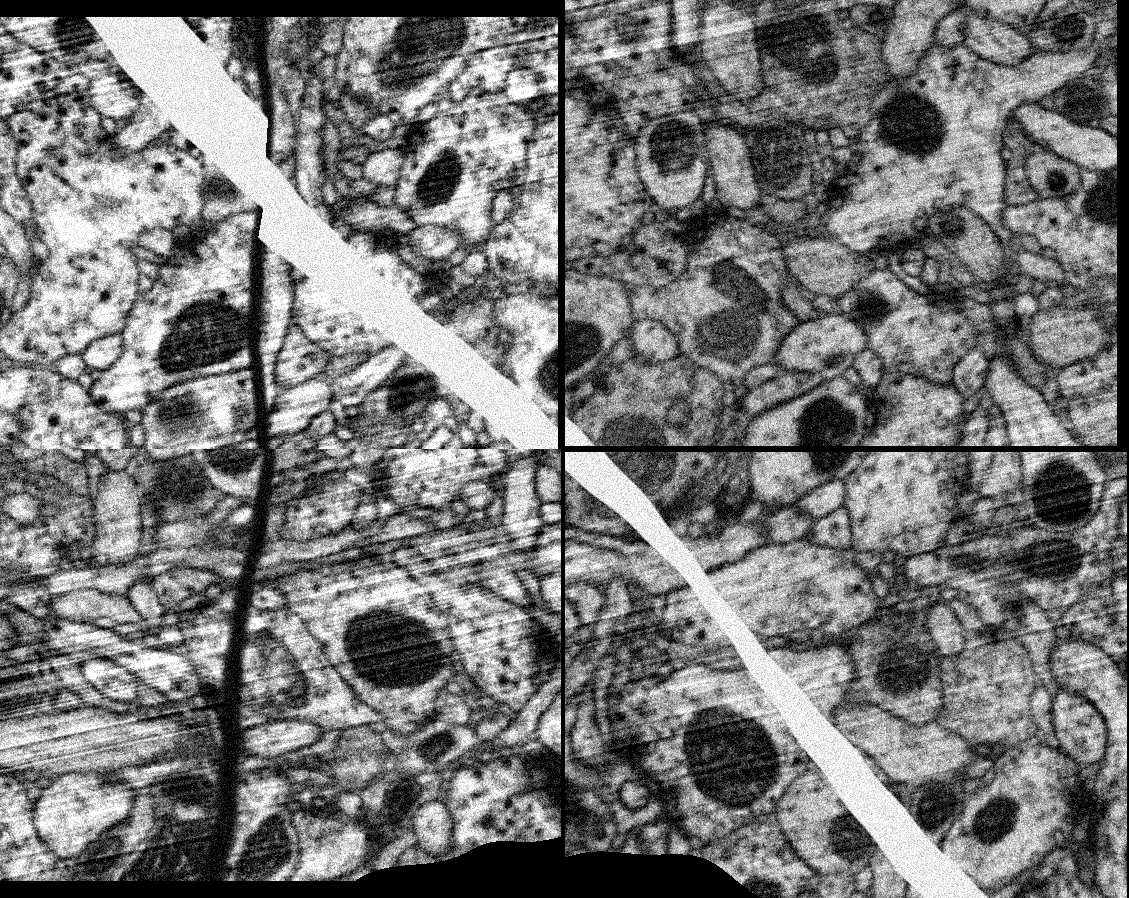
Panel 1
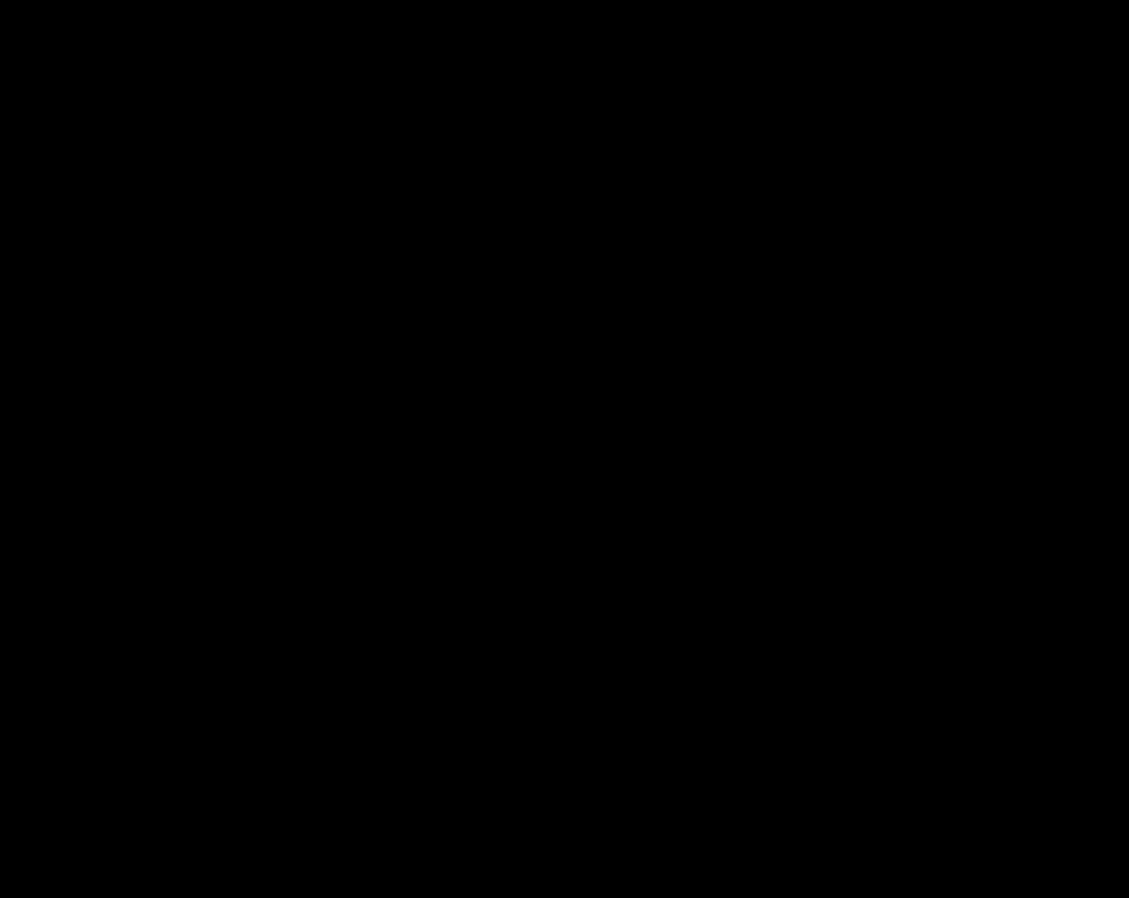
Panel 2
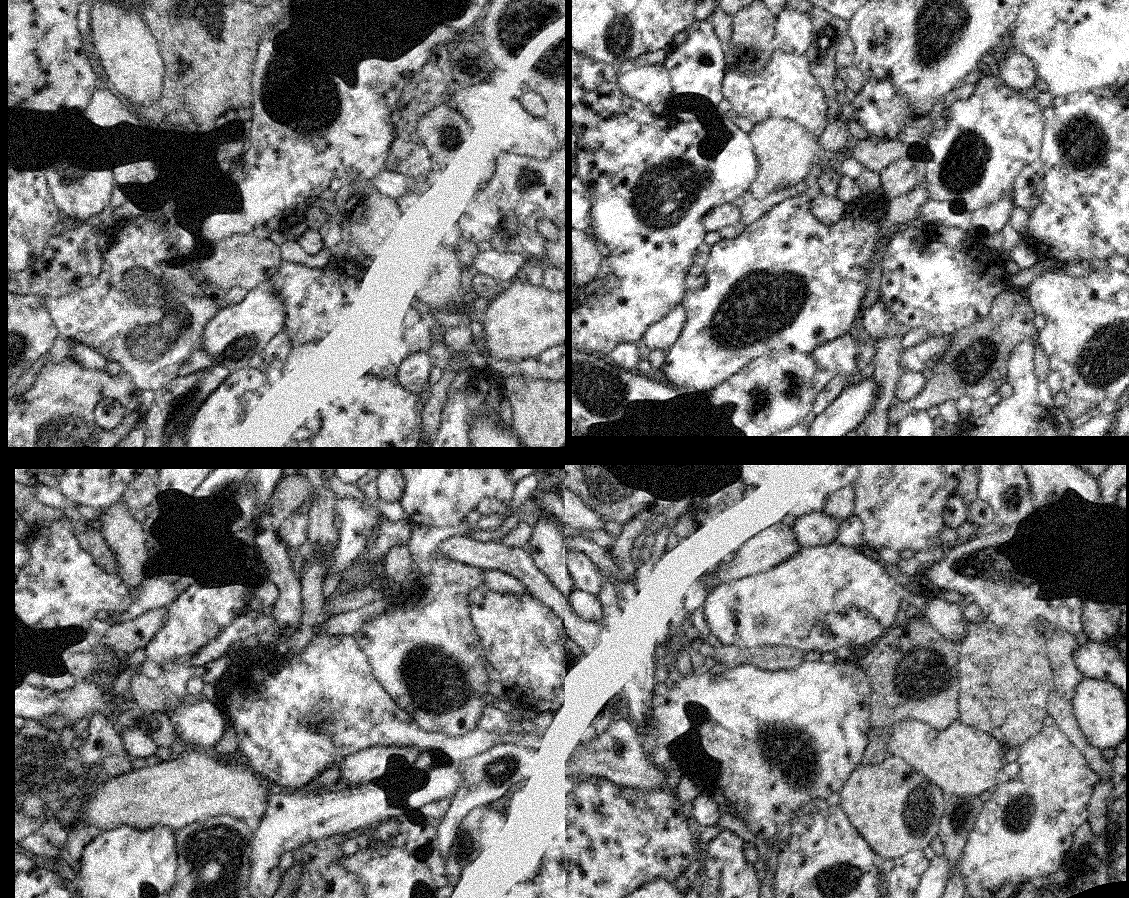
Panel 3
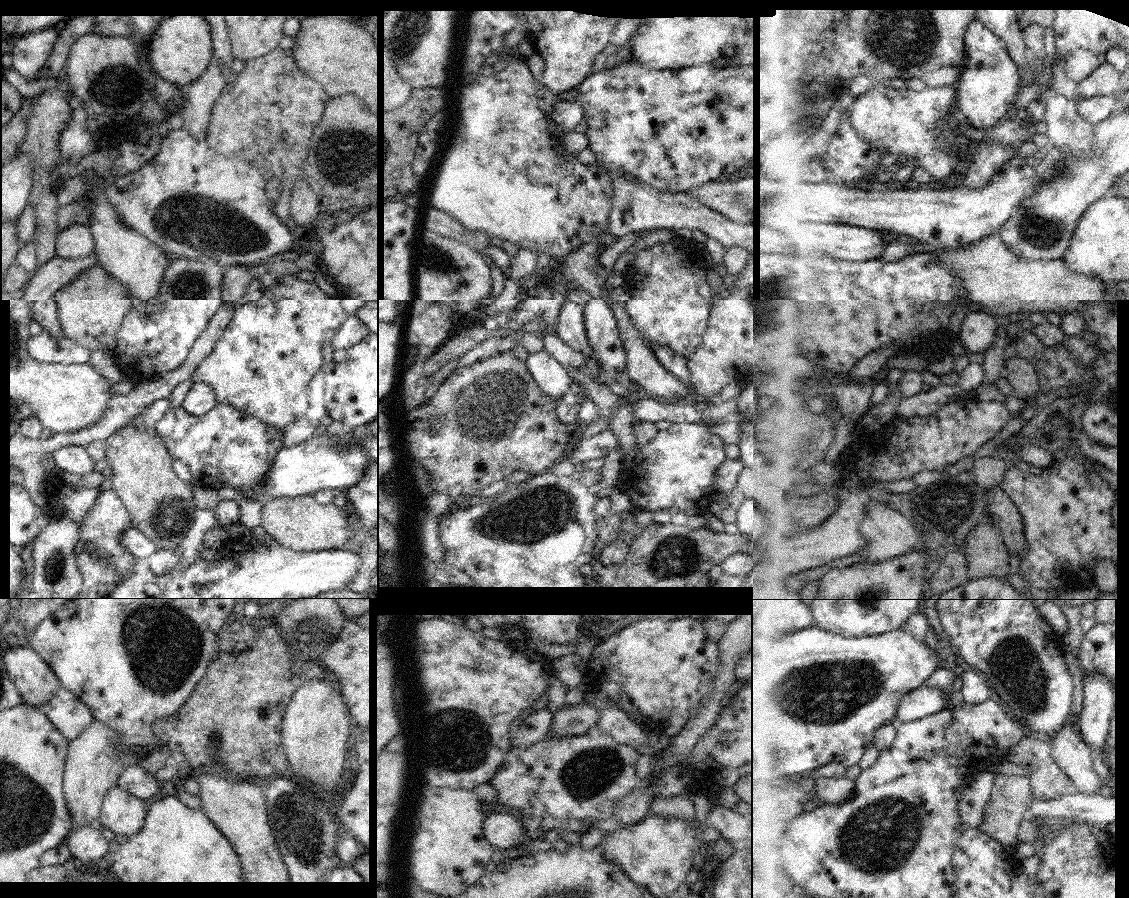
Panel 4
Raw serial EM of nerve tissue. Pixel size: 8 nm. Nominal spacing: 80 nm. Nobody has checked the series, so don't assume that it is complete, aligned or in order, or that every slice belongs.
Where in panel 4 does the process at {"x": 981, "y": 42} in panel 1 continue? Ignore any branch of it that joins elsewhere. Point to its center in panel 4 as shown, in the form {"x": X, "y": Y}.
{"x": 36, "y": 681}

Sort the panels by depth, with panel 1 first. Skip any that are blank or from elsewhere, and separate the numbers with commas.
1, 3, 4

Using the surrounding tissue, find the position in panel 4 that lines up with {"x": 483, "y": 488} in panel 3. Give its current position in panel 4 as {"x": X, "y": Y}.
{"x": 639, "y": 441}

